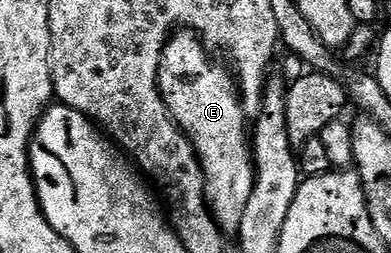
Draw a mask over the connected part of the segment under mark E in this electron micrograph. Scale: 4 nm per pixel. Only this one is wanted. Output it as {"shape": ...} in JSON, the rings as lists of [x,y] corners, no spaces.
{"shape":[[[181,28],[165,43],[159,64],[157,83],[169,115],[177,122],[178,128],[189,137],[197,157],[201,159],[201,171],[205,177],[205,200],[209,211],[217,221],[217,227],[226,235],[236,235],[239,224],[243,224],[243,208],[253,187],[253,164],[251,161],[251,142],[247,137],[247,115],[241,105],[241,95],[235,85],[235,78],[228,69],[212,62],[210,51],[196,34]]]}

